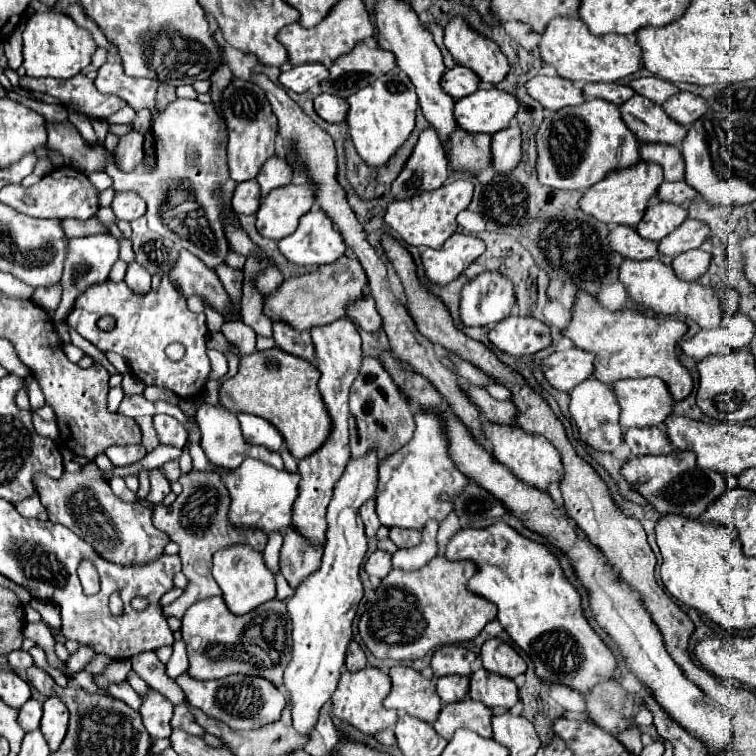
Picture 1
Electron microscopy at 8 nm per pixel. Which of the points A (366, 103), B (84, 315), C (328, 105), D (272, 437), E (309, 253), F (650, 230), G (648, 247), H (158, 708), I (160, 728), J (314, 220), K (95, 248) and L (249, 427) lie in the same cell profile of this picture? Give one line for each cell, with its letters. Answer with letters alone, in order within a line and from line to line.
A
B
C
D L
E J
F
G
H I
K

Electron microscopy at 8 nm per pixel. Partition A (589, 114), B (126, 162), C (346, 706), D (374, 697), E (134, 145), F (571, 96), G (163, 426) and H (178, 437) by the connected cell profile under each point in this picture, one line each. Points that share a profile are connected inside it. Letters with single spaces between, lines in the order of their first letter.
A
B E
C D
F
G H

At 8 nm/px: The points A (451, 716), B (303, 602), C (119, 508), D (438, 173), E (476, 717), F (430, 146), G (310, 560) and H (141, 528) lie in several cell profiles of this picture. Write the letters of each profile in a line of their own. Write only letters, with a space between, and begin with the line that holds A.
A E
B
C H
D F
G

